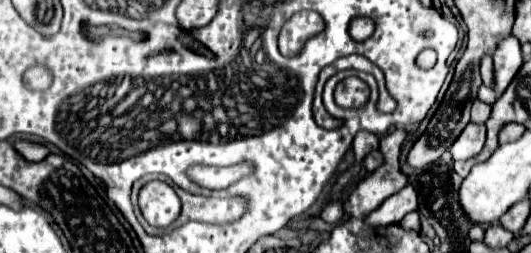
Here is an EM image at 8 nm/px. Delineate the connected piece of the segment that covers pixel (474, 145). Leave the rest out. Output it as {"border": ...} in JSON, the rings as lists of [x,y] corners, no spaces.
{"border":[[[468,124],[462,134],[458,136],[458,140],[452,144],[450,152],[454,160],[466,160],[466,158],[474,158],[486,140],[486,126],[478,126],[478,124]]]}

